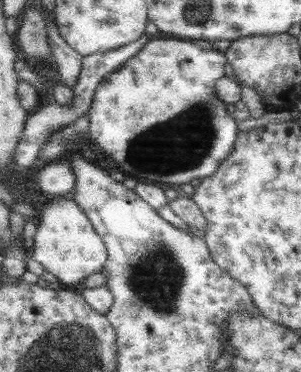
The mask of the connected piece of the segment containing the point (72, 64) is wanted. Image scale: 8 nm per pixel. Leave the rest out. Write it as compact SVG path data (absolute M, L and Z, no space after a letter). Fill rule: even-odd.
M49 24L49 37L52 38L53 56L56 56L56 72L61 82L74 91L82 71L84 56L65 42L55 24Z

